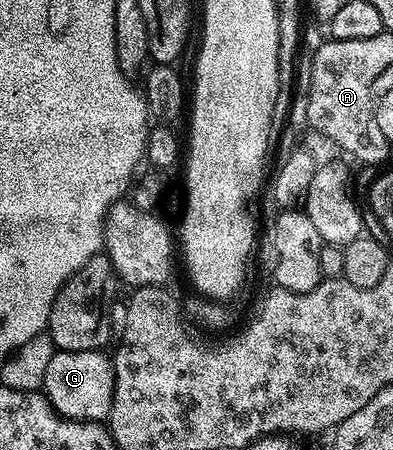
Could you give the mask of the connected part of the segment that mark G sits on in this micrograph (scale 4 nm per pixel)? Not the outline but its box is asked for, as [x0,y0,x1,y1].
[42,349,114,422]

